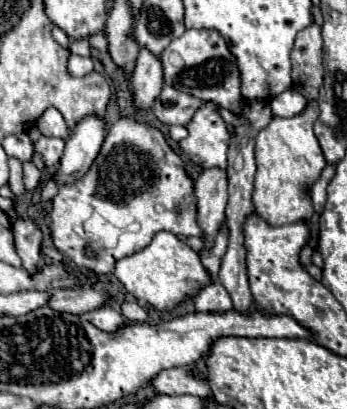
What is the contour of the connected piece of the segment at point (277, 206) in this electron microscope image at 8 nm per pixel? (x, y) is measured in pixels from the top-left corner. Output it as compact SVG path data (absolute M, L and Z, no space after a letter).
M309 102L309 106L297 116L291 116L291 118L277 118L275 116L255 138L255 162L257 162L255 190L253 190L255 214L271 226L283 226L283 224L293 224L293 222L309 222L311 216L313 216L309 188L321 176L321 170L327 166L327 162L323 158L323 152L319 148L319 142L313 134L313 124L315 124L317 118L319 118L319 106L317 106L317 102Z

